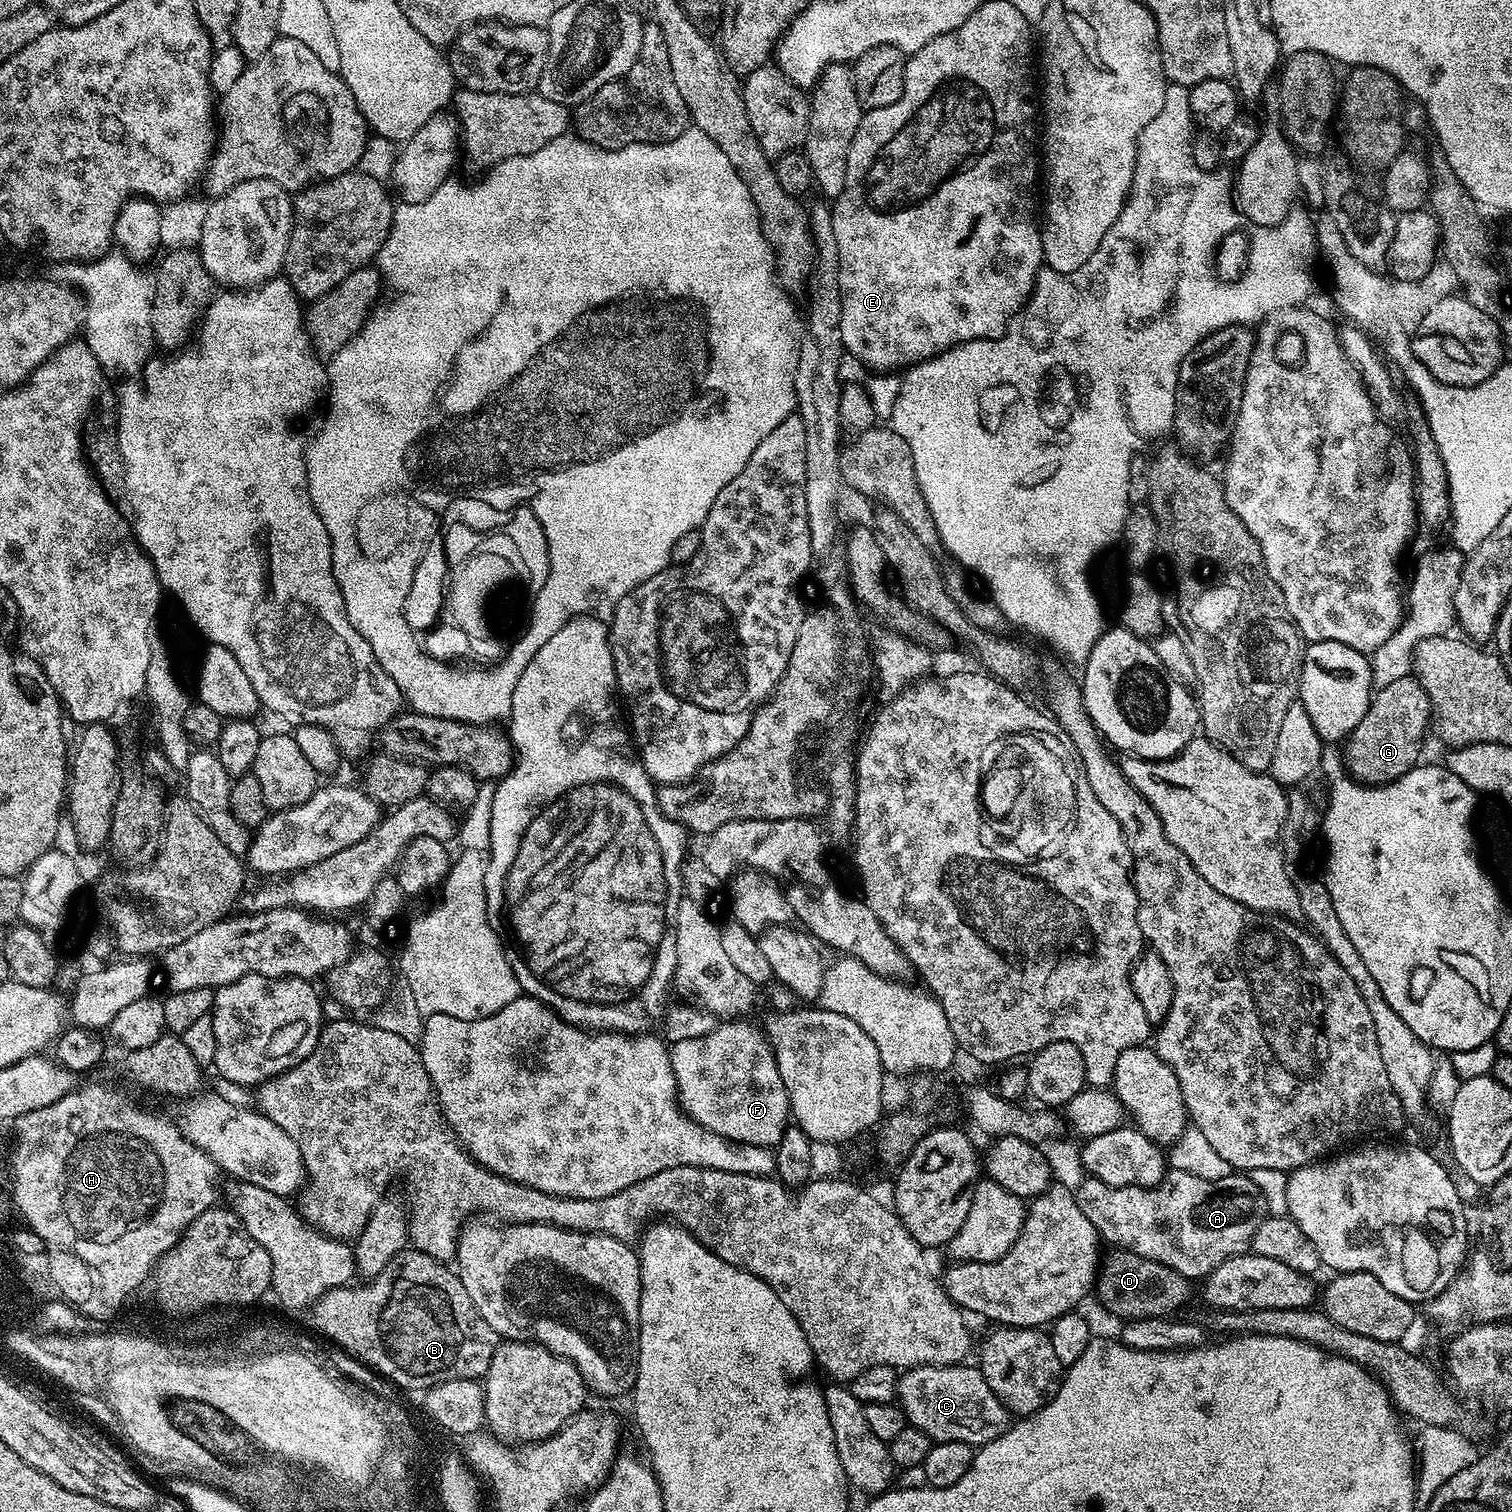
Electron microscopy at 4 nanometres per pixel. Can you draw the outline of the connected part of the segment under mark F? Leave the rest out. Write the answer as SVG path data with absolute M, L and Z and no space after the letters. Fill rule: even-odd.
M720 1022L704 1037L688 1038L671 1045L672 1070L676 1079L676 1099L681 1108L706 1130L733 1140L738 1144L753 1144L772 1148L779 1144L782 1134L789 1127L790 1113L786 1086L778 1074L772 1048L759 1031L746 1022Z

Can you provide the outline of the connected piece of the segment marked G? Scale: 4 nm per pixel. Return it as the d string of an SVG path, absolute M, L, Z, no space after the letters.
M1401 674L1385 685L1381 685L1374 693L1371 702L1368 704L1366 714L1362 716L1358 726L1351 729L1350 740L1346 748L1346 762L1344 768L1347 775L1362 785L1376 787L1389 784L1390 781L1404 776L1409 770L1415 767L1420 758L1420 750L1426 732L1426 726L1430 724L1432 707L1423 686L1410 674Z

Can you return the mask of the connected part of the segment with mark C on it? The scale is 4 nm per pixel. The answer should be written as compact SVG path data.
M961 1362L946 1366L909 1368L899 1377L898 1403L904 1409L904 1417L911 1427L922 1430L922 1434L937 1444L967 1444L969 1440L980 1440L983 1444L988 1444L1010 1427L1010 1413L1004 1403L994 1394L994 1390L990 1390L990 1386L986 1386L986 1378L982 1378L979 1367L967 1368L968 1366Z

